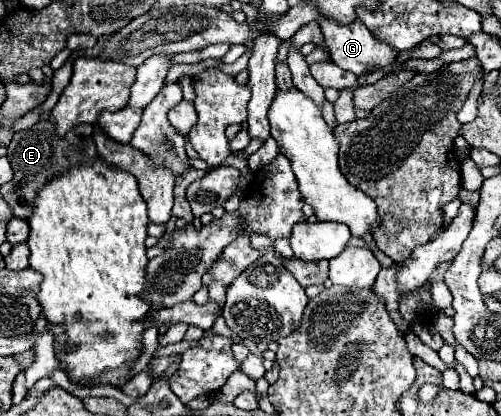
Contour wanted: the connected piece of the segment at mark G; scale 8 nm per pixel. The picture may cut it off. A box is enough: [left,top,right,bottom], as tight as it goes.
[319,17,399,77]

